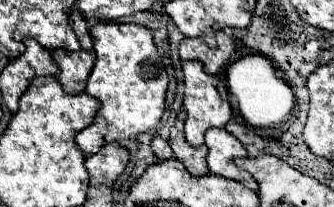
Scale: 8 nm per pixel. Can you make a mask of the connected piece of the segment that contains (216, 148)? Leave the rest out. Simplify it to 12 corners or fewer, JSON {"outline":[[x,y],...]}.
{"outline":[[223,128],[207,130],[211,174],[259,188],[249,172],[233,164],[247,150]]}

